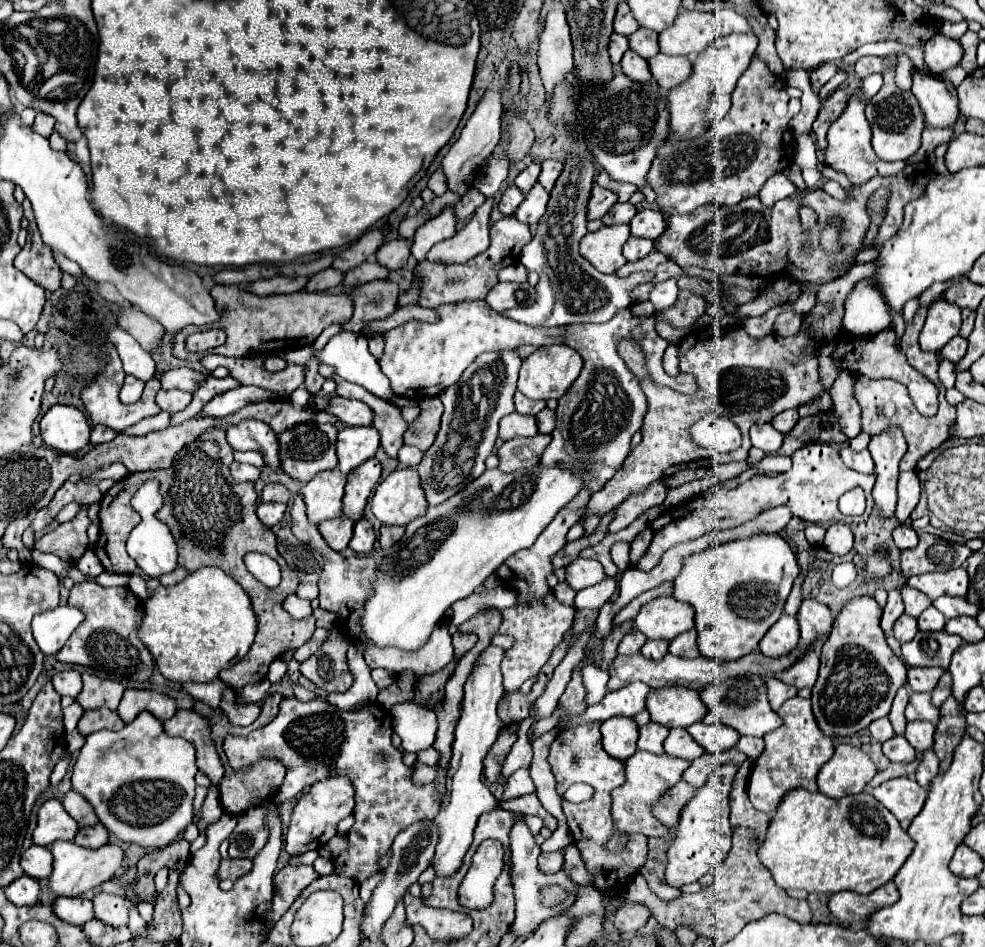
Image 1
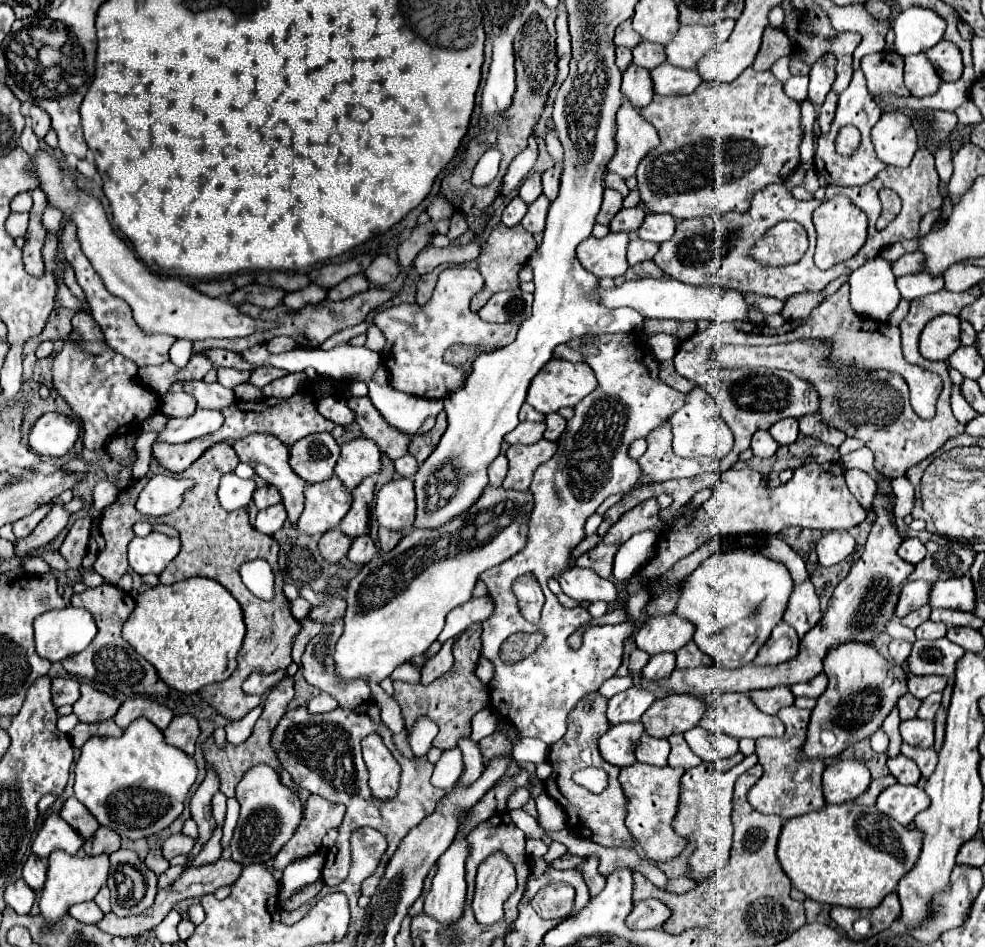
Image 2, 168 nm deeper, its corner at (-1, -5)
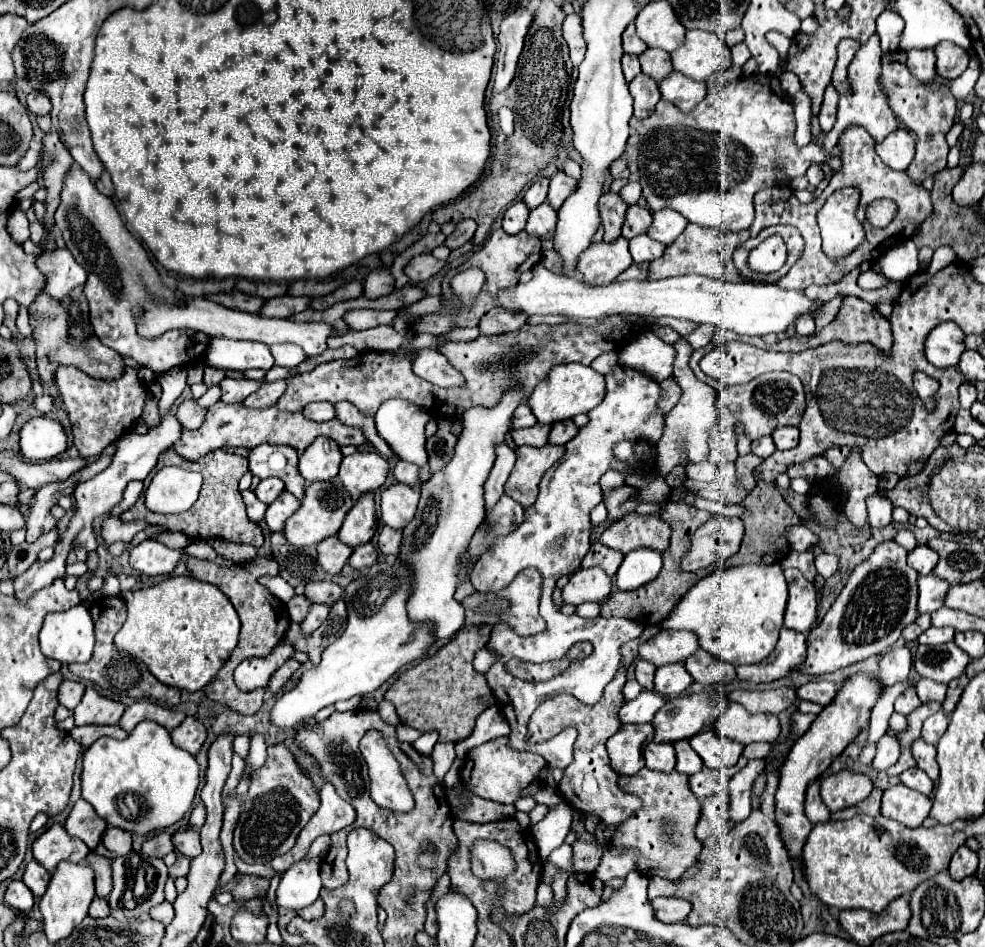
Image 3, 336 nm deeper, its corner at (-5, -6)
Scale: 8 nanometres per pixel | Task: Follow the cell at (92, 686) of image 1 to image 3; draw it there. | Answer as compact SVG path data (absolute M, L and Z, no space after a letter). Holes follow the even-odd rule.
M93 688L85 690L83 700L73 710L75 726L83 726L83 724L117 724L123 712L125 712L125 704L113 702L113 700L101 696Z

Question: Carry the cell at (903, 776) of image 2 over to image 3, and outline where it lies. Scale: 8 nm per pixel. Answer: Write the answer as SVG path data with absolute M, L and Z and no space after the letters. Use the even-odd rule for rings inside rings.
M911 768L911 770L903 772L903 774L901 774L901 782L903 782L905 786L909 786L909 788L921 792L921 794L925 794L925 796L929 796L929 794L933 792L933 782L931 782L929 776L927 776L923 770L919 770L919 768Z

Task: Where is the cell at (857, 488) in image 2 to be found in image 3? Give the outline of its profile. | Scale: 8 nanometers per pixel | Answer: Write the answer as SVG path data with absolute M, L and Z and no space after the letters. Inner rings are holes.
M879 492L873 494L873 498L867 498L867 512L869 512L867 522L873 528L885 528L893 522L893 518L891 518L893 506Z

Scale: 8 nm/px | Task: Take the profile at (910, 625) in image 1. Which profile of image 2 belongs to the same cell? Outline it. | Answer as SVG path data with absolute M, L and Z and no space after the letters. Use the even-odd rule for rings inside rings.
M891 641L889 643L889 653L891 653L891 657L895 659L895 663L897 665L903 665L905 663L905 659L909 657L909 653L911 653L911 643L909 641Z

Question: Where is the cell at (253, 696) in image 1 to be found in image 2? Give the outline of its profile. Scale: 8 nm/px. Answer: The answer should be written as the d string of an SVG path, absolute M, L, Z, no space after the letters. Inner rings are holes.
M275 671L271 675L261 675L261 673L251 673L251 677L243 683L243 691L251 695L263 695L269 689L273 689L281 679L285 677L285 671Z

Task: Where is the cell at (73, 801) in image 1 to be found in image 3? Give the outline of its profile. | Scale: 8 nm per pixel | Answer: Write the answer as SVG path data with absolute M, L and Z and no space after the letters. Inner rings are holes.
M83 798L75 802L67 822L65 822L65 830L75 836L81 838L91 850L97 848L97 844L101 842L101 836L107 828L107 822L103 818L99 818L93 810L91 804L87 804Z

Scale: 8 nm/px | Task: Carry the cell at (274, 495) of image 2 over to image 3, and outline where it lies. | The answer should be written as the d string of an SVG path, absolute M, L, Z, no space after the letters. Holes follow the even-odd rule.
M265 478L259 482L259 486L255 488L255 494L261 502L271 504L279 494L283 492L283 482L279 478Z

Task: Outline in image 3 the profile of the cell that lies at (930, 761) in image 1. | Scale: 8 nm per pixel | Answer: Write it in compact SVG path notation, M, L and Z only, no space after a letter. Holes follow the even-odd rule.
M919 738L919 740L913 742L911 750L913 750L913 758L917 760L917 766L923 768L925 774L937 784L937 780L939 780L939 764L937 764L937 758L935 758L935 754L937 754L935 746L927 744L927 742L923 742Z

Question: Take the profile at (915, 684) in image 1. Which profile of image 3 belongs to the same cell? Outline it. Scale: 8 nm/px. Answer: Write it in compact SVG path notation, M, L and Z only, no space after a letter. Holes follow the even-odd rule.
M921 678L917 682L917 694L919 694L919 700L925 704L925 702L943 702L945 698L945 692L947 692L947 684L939 684L939 682L931 682L929 678Z

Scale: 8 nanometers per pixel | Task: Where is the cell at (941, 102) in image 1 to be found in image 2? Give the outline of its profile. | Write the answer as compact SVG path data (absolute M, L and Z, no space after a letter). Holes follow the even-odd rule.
M925 53L905 57L905 87L913 97L935 95L941 85L941 77L935 73L933 65L927 61Z

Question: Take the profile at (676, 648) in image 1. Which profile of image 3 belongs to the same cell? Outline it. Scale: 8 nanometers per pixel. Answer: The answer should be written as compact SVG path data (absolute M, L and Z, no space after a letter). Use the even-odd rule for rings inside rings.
M697 650L691 658L685 660L687 672L701 686L717 686L717 684L733 684L735 682L735 666L721 662L707 654L705 650Z

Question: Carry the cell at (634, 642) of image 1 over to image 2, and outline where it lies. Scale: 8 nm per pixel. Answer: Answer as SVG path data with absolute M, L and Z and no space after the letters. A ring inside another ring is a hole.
M633 649L631 655L629 655L629 671L635 675L635 673L641 673L641 669L647 665L649 661L649 655L643 653L641 649Z

